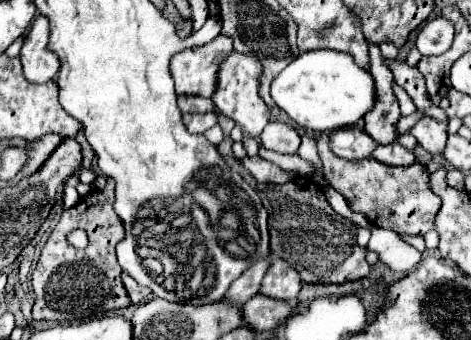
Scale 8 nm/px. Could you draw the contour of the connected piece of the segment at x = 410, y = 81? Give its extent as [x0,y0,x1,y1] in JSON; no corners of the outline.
[384,59,448,121]

